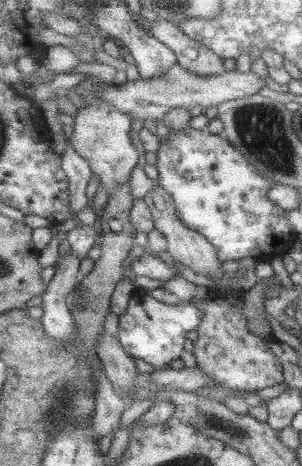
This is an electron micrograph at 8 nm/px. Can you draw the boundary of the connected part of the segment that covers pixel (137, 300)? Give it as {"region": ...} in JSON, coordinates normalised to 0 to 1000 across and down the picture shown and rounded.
{"region":[[[470,622],[437,629],[414,670],[394,678],[391,721],[417,758],[470,788],[543,794],[609,758],[609,732],[623,715],[656,706],[682,667],[636,648],[570,655],[523,646],[503,631]]]}

